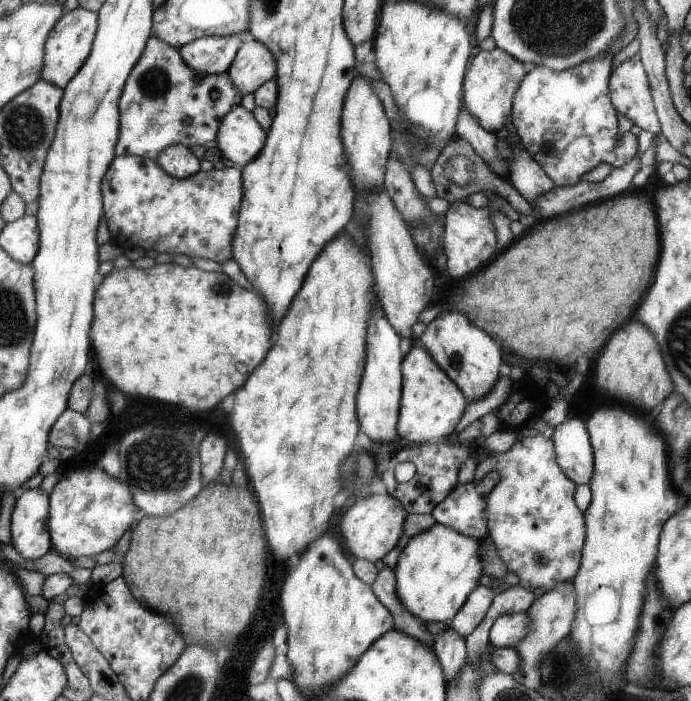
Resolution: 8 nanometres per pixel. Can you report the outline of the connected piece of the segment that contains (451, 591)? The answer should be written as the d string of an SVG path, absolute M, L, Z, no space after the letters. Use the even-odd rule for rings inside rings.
M434 522L431 528L408 539L393 572L397 600L407 608L407 612L424 623L448 623L463 606L481 576L477 540L460 534L451 526Z

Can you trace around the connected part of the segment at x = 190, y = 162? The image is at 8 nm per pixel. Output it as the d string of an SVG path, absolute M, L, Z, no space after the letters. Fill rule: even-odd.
M181 144L169 145L155 161L169 176L177 179L191 177L199 171L199 160Z

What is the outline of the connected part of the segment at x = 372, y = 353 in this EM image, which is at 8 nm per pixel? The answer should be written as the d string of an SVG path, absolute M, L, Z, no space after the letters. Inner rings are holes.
M382 308L373 310L373 322L369 322L369 362L365 362L365 378L361 378L361 394L357 394L357 416L361 418L360 431L369 434L373 442L391 444L399 438L396 430L400 418L400 398L403 375L400 371L404 355L399 351L400 337L385 318Z

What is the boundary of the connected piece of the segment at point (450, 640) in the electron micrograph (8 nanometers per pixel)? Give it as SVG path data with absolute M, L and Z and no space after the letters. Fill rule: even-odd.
M447 626L441 634L433 635L431 644L435 658L443 670L445 678L453 680L457 678L461 664L465 662L465 639L457 636L450 627Z

